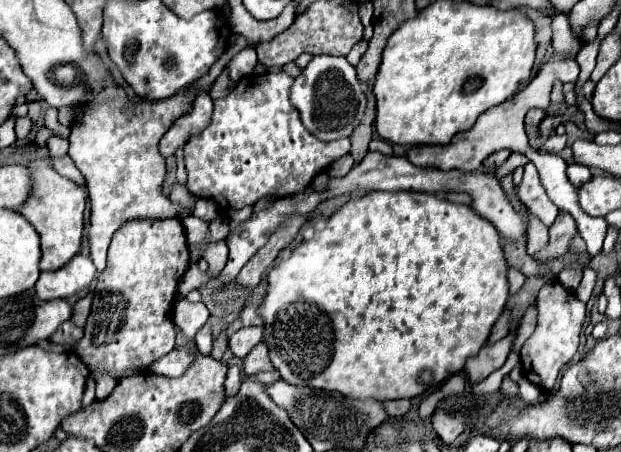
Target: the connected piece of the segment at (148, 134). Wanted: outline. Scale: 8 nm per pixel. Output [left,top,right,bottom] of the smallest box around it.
[68,80,188,272]

